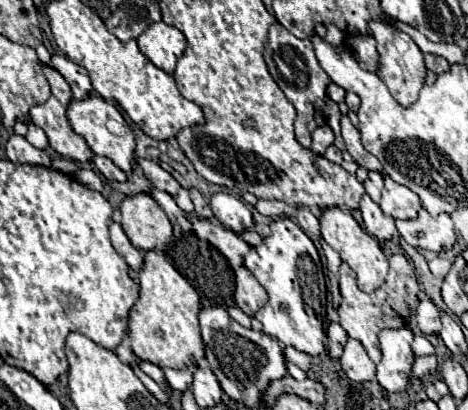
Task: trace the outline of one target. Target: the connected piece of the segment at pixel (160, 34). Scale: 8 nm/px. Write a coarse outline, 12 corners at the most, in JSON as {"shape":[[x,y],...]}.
{"shape":[[156,22],[138,46],[154,66],[172,74],[186,50],[178,28]]}

